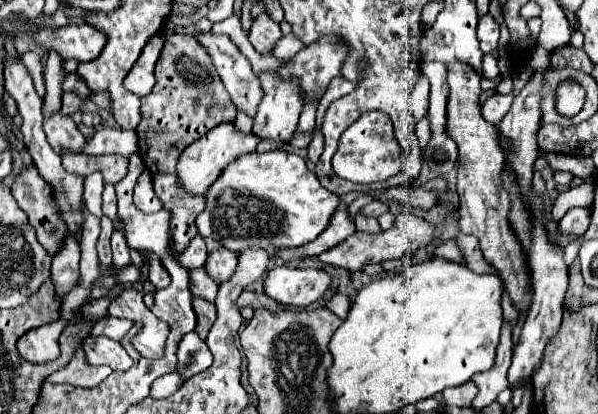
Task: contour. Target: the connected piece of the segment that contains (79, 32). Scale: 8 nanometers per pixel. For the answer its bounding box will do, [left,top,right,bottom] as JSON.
[37,23,107,63]

